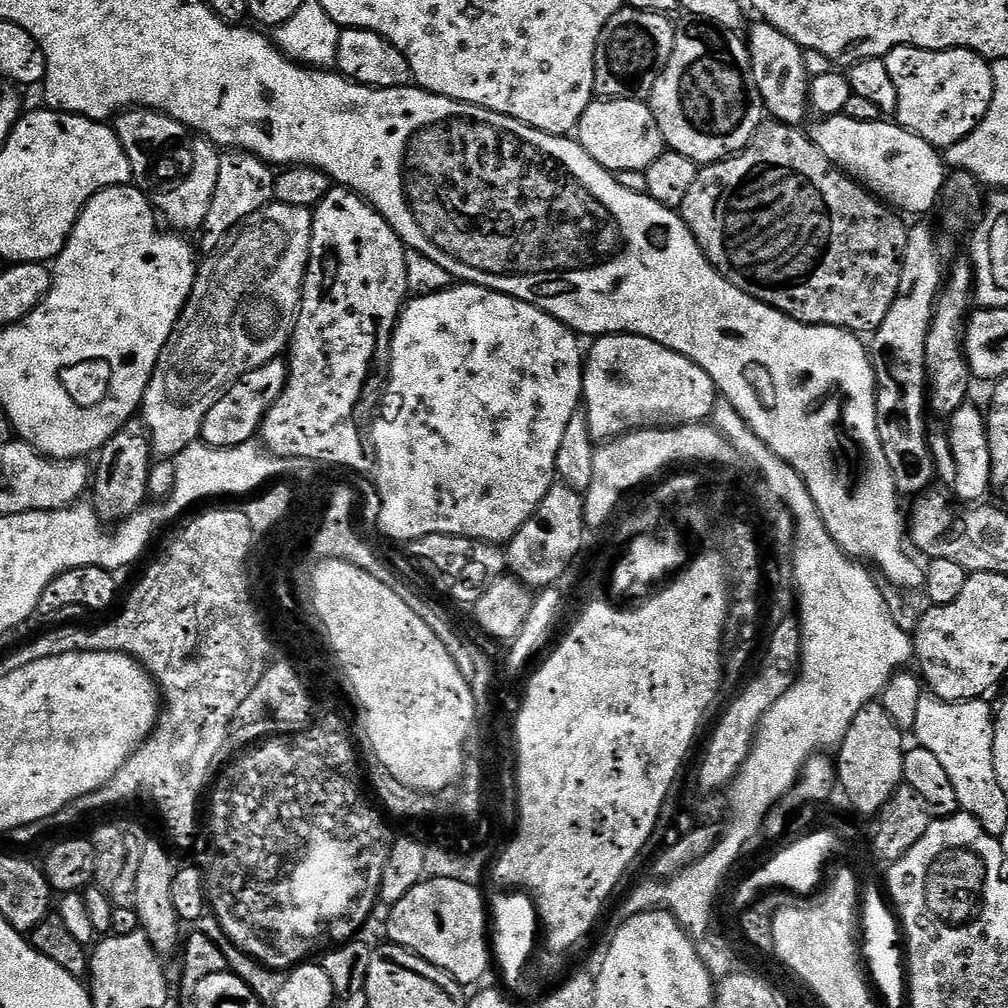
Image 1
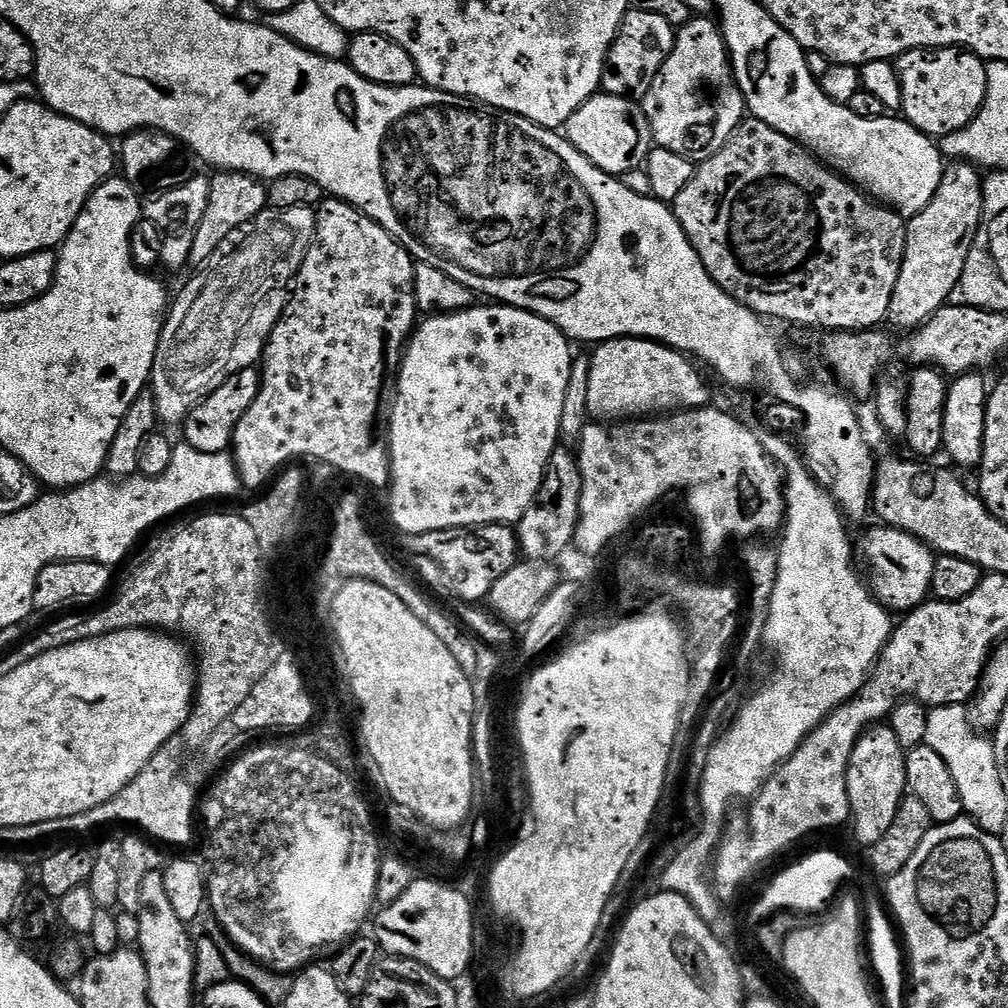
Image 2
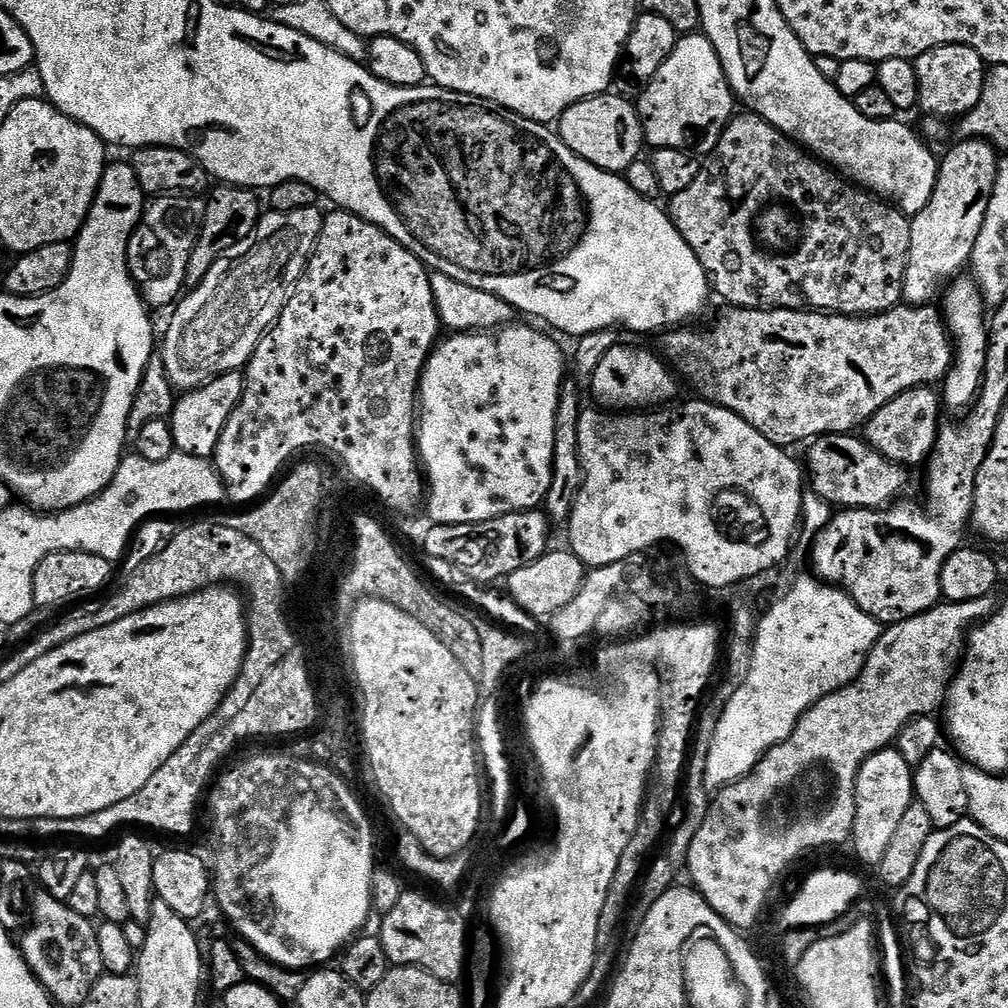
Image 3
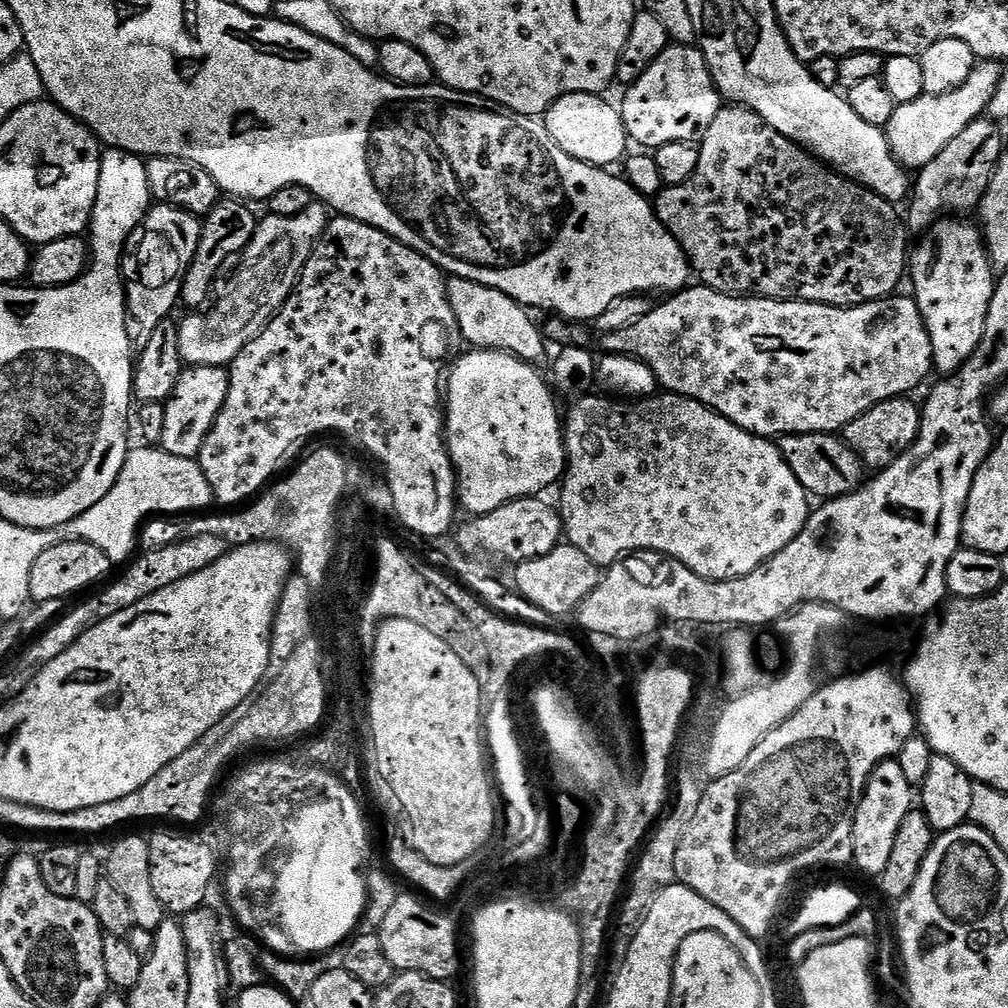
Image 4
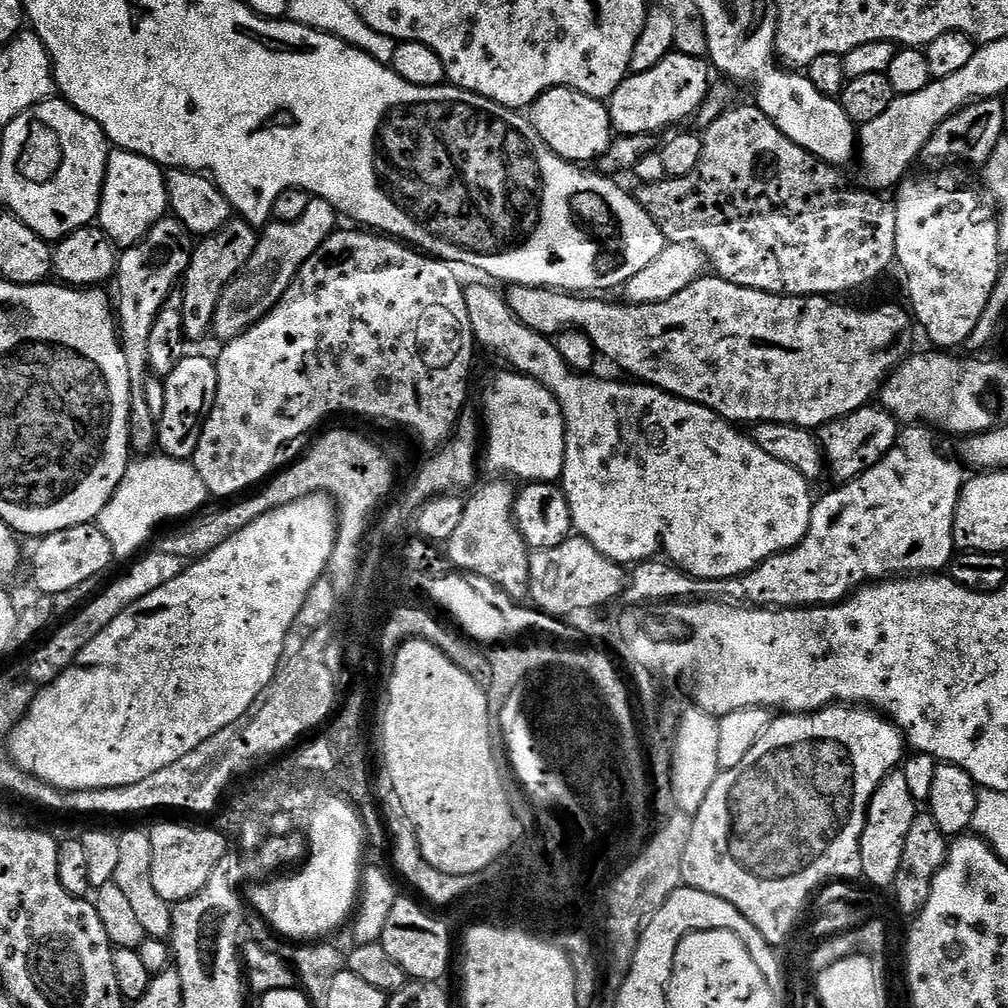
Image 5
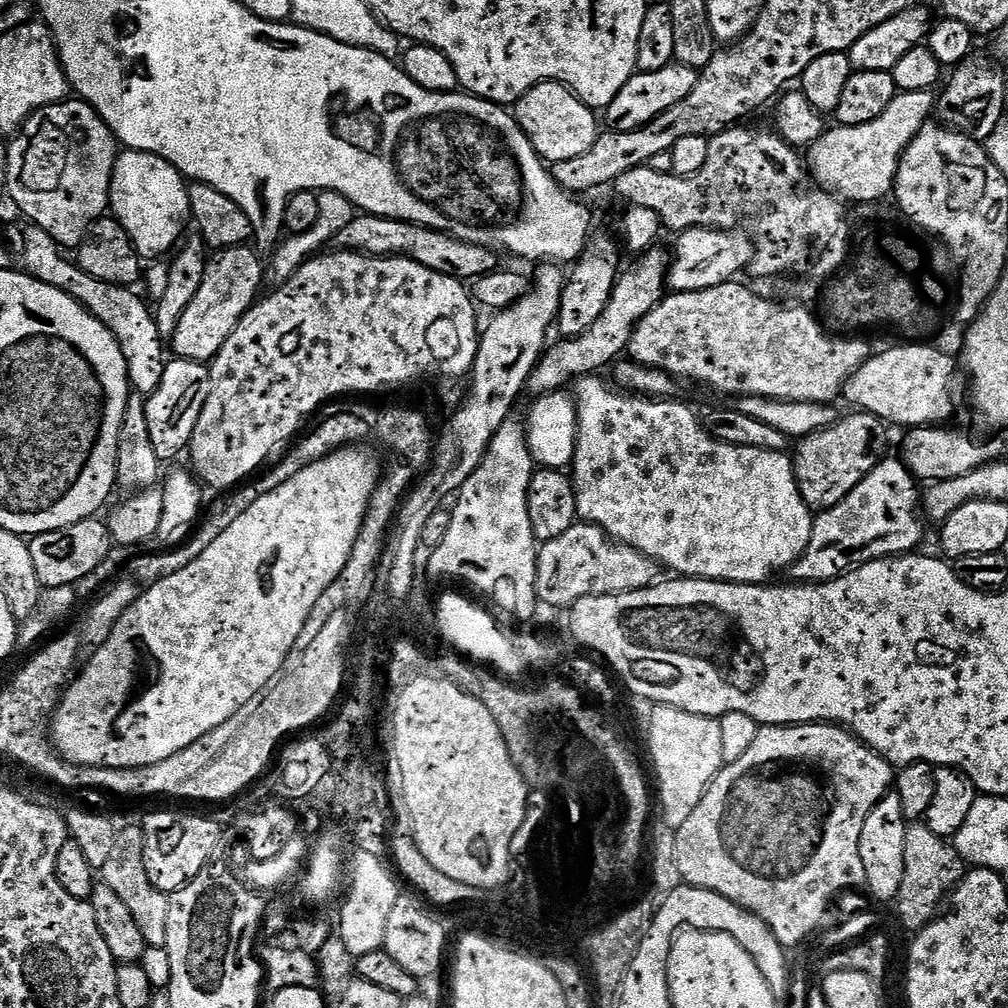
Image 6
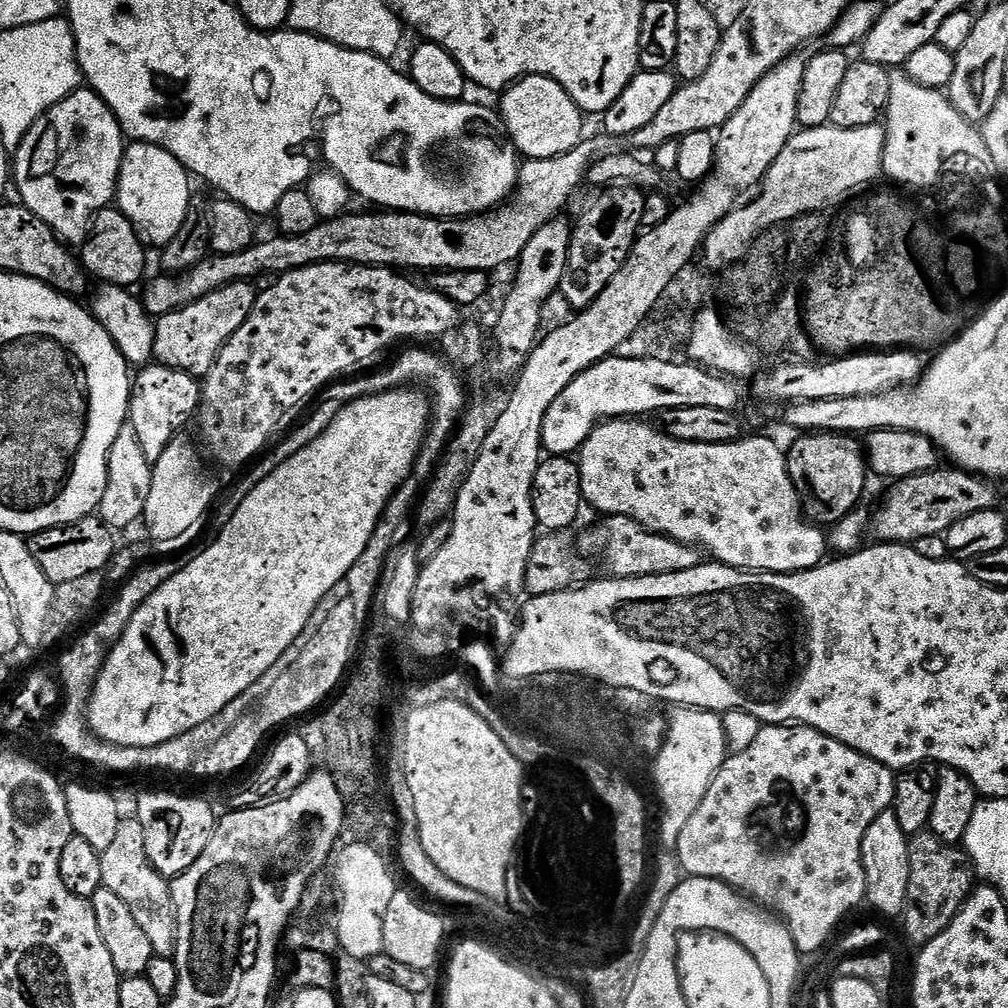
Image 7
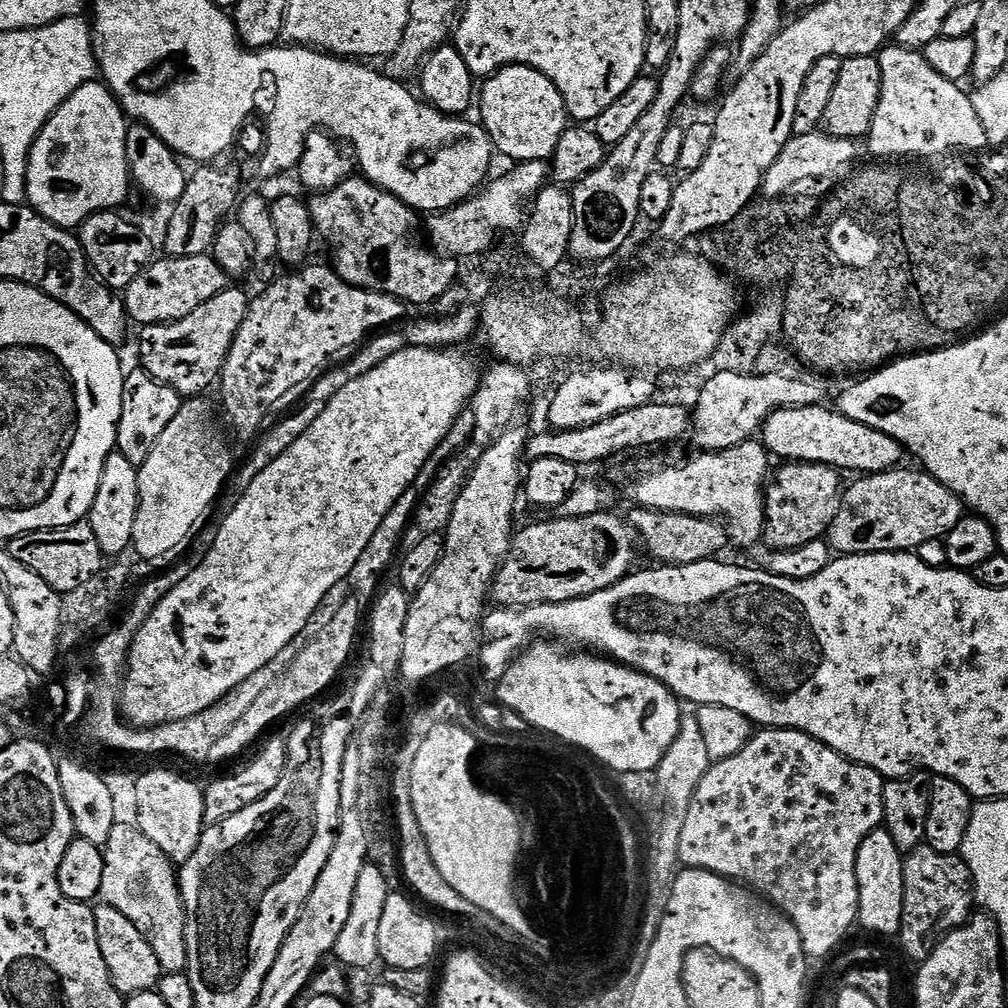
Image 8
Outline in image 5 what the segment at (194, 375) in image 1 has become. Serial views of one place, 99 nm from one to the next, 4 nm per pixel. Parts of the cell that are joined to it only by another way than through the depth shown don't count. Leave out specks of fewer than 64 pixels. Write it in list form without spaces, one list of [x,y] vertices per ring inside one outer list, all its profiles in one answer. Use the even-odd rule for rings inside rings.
[[[313,198],[310,206],[306,206],[306,214],[302,214],[298,222],[269,223],[259,233],[254,254],[250,254],[250,262],[246,262],[242,271],[222,290],[222,298],[218,298],[218,310],[214,310],[211,335],[217,336],[220,342],[227,342],[238,338],[238,334],[257,324],[279,302],[282,294],[286,294],[292,279],[298,274],[300,267],[314,254],[314,250],[318,250],[318,246],[322,246],[322,242],[326,242],[326,238],[337,231],[336,220],[338,221],[338,213],[330,202]]]

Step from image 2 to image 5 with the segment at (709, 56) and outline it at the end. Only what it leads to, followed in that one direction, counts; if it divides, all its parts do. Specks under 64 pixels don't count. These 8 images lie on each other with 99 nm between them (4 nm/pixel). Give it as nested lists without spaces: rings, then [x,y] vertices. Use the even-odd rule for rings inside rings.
[[[673,50],[658,66],[629,75],[607,101],[613,133],[622,136],[660,134],[671,124],[691,121],[700,111],[710,87],[710,68],[699,56],[687,56]]]

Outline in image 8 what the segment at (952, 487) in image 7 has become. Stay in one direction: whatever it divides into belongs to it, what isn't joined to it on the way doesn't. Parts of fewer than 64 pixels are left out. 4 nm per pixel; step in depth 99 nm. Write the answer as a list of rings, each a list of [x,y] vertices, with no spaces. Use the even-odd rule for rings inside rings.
[[[897,466],[888,472],[873,472],[861,475],[852,485],[843,489],[838,514],[830,522],[826,543],[833,553],[841,556],[874,554],[875,552],[911,552],[919,550],[931,540],[943,540],[954,526],[966,515],[966,505],[942,482],[923,470],[911,472],[905,466]]]

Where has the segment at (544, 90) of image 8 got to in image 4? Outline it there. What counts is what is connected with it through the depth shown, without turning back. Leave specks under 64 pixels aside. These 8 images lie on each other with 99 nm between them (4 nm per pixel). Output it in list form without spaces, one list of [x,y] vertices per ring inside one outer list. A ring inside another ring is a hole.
[[[567,92],[549,106],[542,117],[542,127],[553,142],[575,160],[593,164],[595,168],[607,169],[612,166],[608,164],[619,165],[625,159],[630,141],[619,107],[604,98],[594,92]]]

